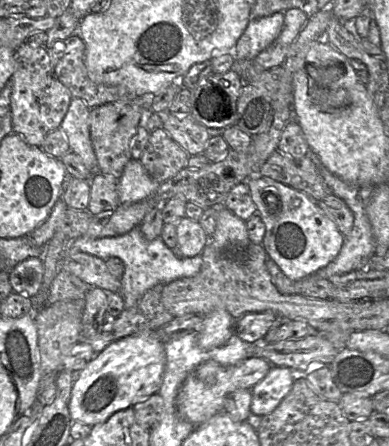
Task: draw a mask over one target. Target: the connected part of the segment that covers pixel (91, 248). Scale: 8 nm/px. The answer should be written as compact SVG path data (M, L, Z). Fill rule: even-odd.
M139 226L116 237L80 236L67 240L67 252L84 252L103 260L110 257L121 259L124 264L124 273L121 278L124 309L134 306L147 290L158 284L167 284L177 279L195 276L200 271L203 262L201 254L191 258L180 256L177 249L170 249L161 237L152 241L145 240Z

